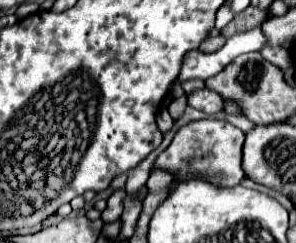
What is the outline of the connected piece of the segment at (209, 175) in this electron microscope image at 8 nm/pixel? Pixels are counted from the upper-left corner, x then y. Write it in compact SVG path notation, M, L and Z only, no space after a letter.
M215 119L193 121L175 133L171 145L157 155L153 169L169 171L179 183L189 181L189 177L193 175L201 175L205 181L217 187L233 187L239 185L241 179L245 177L241 169L243 141L245 141L243 131L225 121L215 121Z

